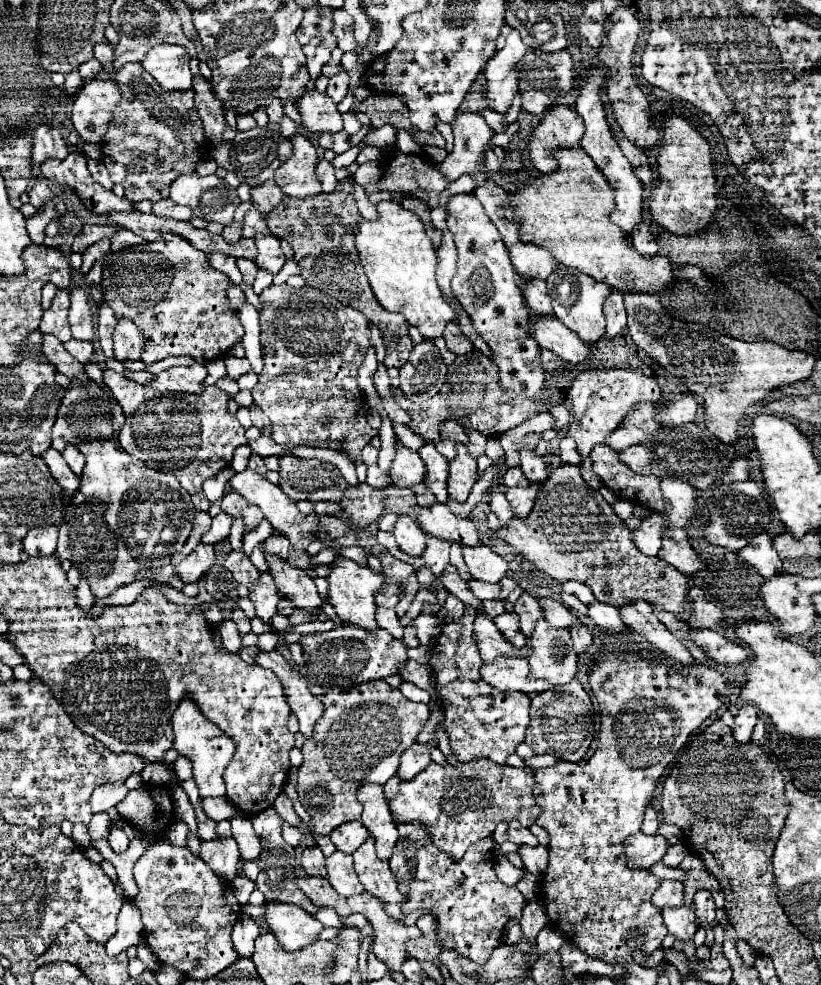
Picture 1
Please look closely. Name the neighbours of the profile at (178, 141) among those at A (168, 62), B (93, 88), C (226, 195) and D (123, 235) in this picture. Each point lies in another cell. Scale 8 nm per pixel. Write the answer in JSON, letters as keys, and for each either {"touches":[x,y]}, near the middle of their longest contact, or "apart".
{"A":{"touches":[152,76]},"B":{"touches":[115,110]},"C":{"touches":[176,178]},"D":"apart"}

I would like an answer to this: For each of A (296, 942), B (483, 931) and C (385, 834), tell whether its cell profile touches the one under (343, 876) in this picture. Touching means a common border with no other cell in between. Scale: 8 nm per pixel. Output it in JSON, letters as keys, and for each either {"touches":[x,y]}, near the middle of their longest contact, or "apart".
{"A":"apart","B":"apart","C":"apart"}

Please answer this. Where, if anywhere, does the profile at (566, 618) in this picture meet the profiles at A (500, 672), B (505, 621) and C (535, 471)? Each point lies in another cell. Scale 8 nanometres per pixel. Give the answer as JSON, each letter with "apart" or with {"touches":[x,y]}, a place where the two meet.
{"A":"apart","B":"apart","C":"apart"}

